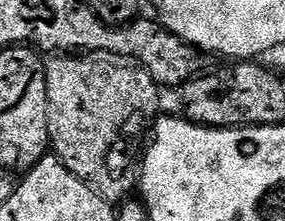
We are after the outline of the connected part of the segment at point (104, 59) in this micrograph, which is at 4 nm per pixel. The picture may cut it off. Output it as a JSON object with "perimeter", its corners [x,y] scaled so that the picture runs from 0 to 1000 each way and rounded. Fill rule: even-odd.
{"perimeter":[[[189,249],[161,276],[168,394],[168,593],[186,706],[239,756],[323,864],[379,914],[446,905],[456,851],[474,851],[498,719],[519,670],[533,570],[558,525],[554,421],[561,394],[516,312],[442,267],[382,249]]]}

